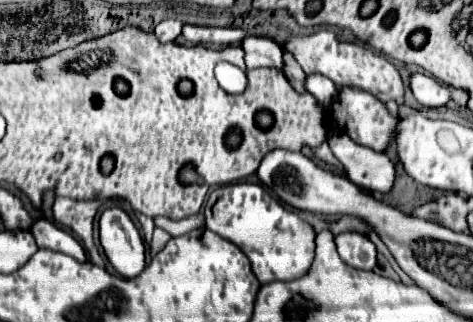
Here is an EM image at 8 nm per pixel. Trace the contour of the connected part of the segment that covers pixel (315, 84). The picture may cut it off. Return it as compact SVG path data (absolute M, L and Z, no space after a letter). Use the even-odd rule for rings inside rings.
M306 75L304 79L306 91L310 91L320 103L332 103L338 95L338 89L332 81L328 81L324 75Z

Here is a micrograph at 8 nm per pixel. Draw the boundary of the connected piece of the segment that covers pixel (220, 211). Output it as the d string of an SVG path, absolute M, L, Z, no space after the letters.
M240 181L218 187L204 203L204 217L210 231L236 243L242 253L246 253L260 283L298 279L306 275L314 261L314 227L300 219L294 211L288 211L284 205L280 205L256 183Z

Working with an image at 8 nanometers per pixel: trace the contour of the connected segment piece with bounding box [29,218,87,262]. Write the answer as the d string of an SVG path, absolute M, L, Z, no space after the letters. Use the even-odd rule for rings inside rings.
M46 218L36 219L29 230L39 248L47 248L76 258L79 262L87 260L83 247L67 232L57 228Z

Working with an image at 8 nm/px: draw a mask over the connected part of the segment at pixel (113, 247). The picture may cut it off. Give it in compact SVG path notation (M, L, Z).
M108 207L100 215L100 243L104 247L104 253L112 267L122 275L122 277L136 277L144 269L144 241L134 227L132 219L122 211L120 207Z

